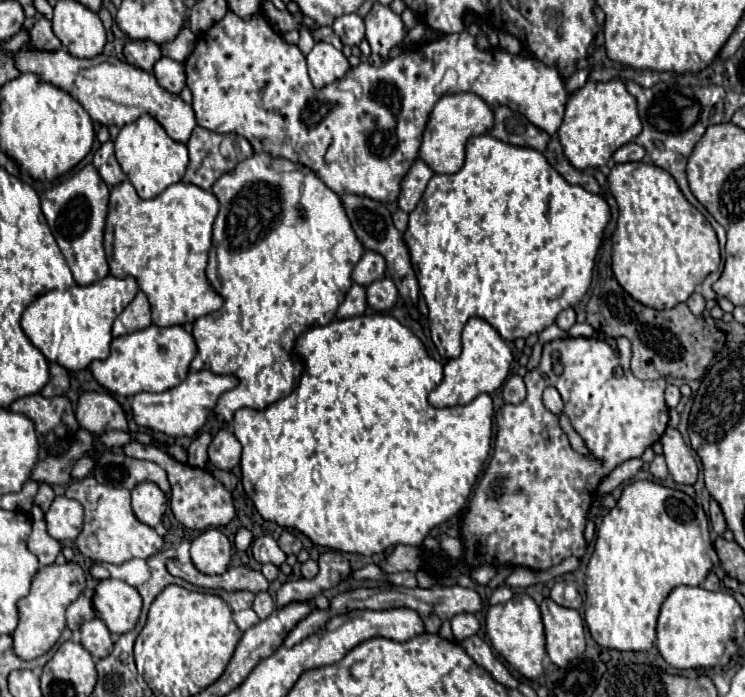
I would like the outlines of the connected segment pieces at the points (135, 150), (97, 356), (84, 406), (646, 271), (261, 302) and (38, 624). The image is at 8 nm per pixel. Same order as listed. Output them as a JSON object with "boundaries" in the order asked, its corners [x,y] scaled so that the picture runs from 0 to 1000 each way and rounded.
{"boundaries":[[[[192,164],[187,172],[165,181],[154,201],[154,224],[170,250],[173,261],[181,267],[184,278],[195,287],[213,281],[230,264],[243,261],[251,241],[251,209],[230,201],[219,181],[205,172],[200,164]]],[[[149,393],[119,410],[98,407],[90,416],[68,416],[34,442],[28,471],[66,519],[77,519],[95,534],[111,531],[125,516],[141,516],[146,511],[146,494],[152,488],[149,468],[165,442],[181,428],[184,416],[179,399],[160,402]]],[[[111,562],[103,574],[101,597],[106,611],[122,623],[138,623],[149,617],[173,620],[165,585],[149,565],[141,565],[141,562],[138,565]]],[[[866,232],[826,235],[817,270],[831,296],[823,347],[823,393],[842,422],[871,442],[906,442],[968,379],[965,347],[944,307],[922,290],[903,253]]],[[[348,218],[348,221],[340,221],[337,227],[321,232],[310,247],[302,247],[283,270],[283,275],[291,281],[294,287],[294,307],[289,313],[289,321],[286,321],[286,344],[289,344],[289,356],[291,356],[291,373],[294,373],[294,402],[297,407],[289,410],[289,419],[299,428],[299,442],[294,442],[291,448],[283,448],[272,456],[267,456],[262,465],[259,465],[259,485],[264,491],[264,511],[259,514],[256,519],[256,531],[264,534],[264,531],[283,531],[286,537],[305,537],[305,539],[315,539],[321,545],[321,551],[302,568],[294,571],[286,594],[291,597],[294,605],[310,605],[313,603],[313,594],[321,588],[321,585],[340,585],[340,588],[356,588],[358,582],[369,580],[372,574],[383,571],[399,551],[404,534],[407,534],[407,525],[399,514],[391,514],[391,502],[393,502],[393,494],[399,488],[399,482],[404,482],[407,476],[412,476],[415,471],[423,471],[423,468],[434,468],[434,465],[442,465],[444,459],[450,459],[450,448],[455,442],[455,436],[460,433],[460,425],[466,419],[466,413],[471,413],[474,402],[471,402],[471,387],[474,382],[482,376],[485,364],[487,364],[487,353],[485,347],[479,344],[471,321],[468,321],[468,313],[460,301],[460,293],[455,287],[455,281],[442,273],[426,253],[420,244],[415,244],[412,238],[407,235],[393,235],[391,230],[383,230],[383,227],[369,227],[358,218]]],[[[90,806],[85,812],[68,809],[52,815],[52,821],[44,829],[42,849],[26,861],[26,895],[20,901],[17,912],[17,935],[28,947],[44,947],[66,935],[74,921],[79,918],[85,901],[87,901],[87,872],[111,849],[114,844],[114,824],[109,812],[101,806]]]]}

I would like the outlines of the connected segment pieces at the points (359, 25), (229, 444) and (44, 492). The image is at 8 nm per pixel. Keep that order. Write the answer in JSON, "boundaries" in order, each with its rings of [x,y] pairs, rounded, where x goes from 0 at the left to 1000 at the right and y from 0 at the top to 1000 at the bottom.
{"boundaries":[[[[479,20],[455,23],[447,32],[447,43],[458,55],[458,60],[468,66],[479,66],[490,55],[490,34],[487,34],[487,26]]],[[[299,614],[281,640],[281,660],[294,674],[313,674],[313,669],[321,666],[323,657],[323,637],[321,631]]],[[[55,694],[55,697],[52,697],[52,703],[50,703],[50,712],[47,712],[44,723],[47,723],[47,726],[52,726],[58,735],[63,735],[63,732],[66,732],[66,726],[68,726],[68,720],[71,720],[71,714],[74,714],[71,700],[68,700],[66,694]]]]}

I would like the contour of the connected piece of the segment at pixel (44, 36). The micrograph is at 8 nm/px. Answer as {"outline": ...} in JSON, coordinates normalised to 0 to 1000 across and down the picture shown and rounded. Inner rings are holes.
{"outline":[[[52,26],[47,37],[39,43],[39,69],[52,75],[77,75],[82,72],[79,55],[68,43],[68,32],[60,26]]]}

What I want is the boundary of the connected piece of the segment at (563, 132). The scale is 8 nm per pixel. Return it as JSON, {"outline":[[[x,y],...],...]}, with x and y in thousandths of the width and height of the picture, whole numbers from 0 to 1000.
{"outline":[[[834,115],[820,118],[788,118],[772,129],[761,146],[758,169],[750,184],[750,201],[756,221],[774,241],[807,241],[812,238],[828,212],[847,204],[860,189],[860,172],[855,164],[855,143],[842,132]]]}

